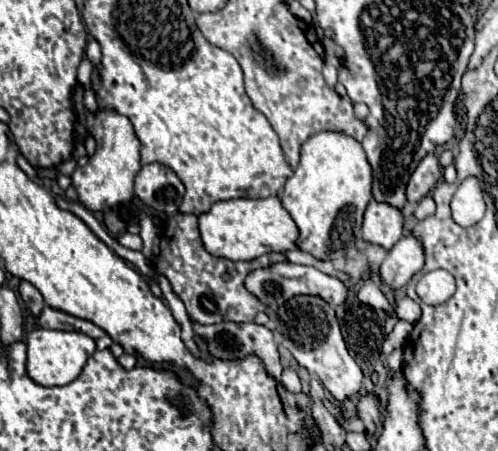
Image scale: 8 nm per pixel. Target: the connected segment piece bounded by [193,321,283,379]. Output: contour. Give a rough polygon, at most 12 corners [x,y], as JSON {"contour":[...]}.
{"contour":[[257,323],[201,325],[215,357],[255,353],[281,379],[273,333]]}

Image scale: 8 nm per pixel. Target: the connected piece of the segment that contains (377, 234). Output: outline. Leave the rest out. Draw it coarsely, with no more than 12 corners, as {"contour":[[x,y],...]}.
{"contour":[[371,201],[363,239],[391,249],[403,235],[403,213]]}

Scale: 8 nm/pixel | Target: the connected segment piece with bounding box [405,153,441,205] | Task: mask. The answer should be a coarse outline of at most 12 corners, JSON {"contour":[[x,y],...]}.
{"contour":[[437,153],[425,155],[405,189],[407,203],[419,203],[441,177]]}

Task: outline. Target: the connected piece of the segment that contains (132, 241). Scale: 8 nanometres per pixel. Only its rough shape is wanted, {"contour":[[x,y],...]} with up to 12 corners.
{"contour":[[127,231],[117,239],[123,247],[141,251],[141,237]]}

